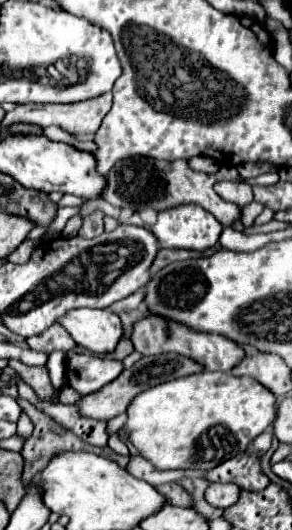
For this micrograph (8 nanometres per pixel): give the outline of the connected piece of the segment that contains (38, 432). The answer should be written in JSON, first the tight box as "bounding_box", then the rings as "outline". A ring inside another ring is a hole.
{"bounding_box":[18,398,130,486],"outline":[[[18,398],[18,404],[22,406],[22,410],[30,416],[32,424],[34,424],[34,434],[24,442],[20,454],[24,458],[24,470],[22,470],[22,484],[28,486],[36,476],[38,476],[38,470],[42,470],[42,462],[46,462],[46,458],[50,458],[50,454],[58,454],[58,450],[78,450],[78,452],[94,452],[94,454],[100,454],[100,456],[106,456],[114,462],[118,462],[122,468],[126,468],[130,456],[120,456],[116,452],[112,452],[108,446],[104,448],[98,448],[98,446],[92,446],[88,442],[84,442],[82,438],[78,438],[76,434],[72,434],[68,428],[62,430],[62,424],[58,424],[56,420],[52,420],[48,414],[44,414],[42,410],[38,410],[34,404],[30,404],[28,400],[24,398]]]}

